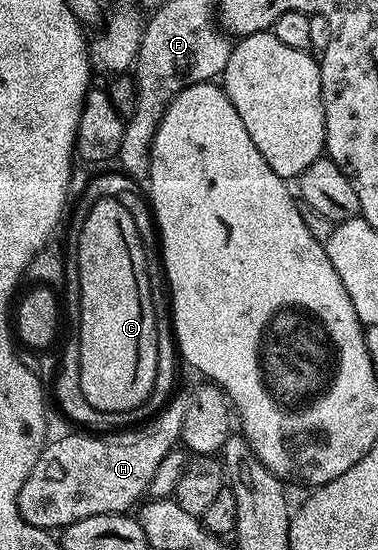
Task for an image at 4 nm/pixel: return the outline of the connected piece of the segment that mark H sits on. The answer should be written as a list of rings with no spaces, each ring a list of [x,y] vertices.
[[[177,393],[170,398],[159,415],[148,420],[147,425],[114,434],[112,437],[102,437],[97,433],[71,433],[63,437],[63,441],[46,442],[39,461],[35,461],[35,469],[31,469],[27,481],[23,481],[23,489],[17,498],[19,513],[30,527],[64,529],[75,521],[83,521],[83,517],[128,512],[132,503],[137,505],[142,502],[159,465],[163,465],[163,457],[167,457],[167,453],[181,443],[183,417],[187,417],[188,405],[188,398]]]

